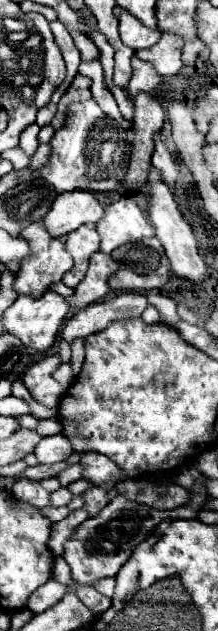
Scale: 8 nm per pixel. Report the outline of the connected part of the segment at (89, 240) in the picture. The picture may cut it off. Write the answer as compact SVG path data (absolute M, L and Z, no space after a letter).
M81 226L75 232L65 236L65 248L73 258L73 268L63 276L63 284L69 288L75 288L89 266L89 256L93 252L99 252L99 234L93 226Z

